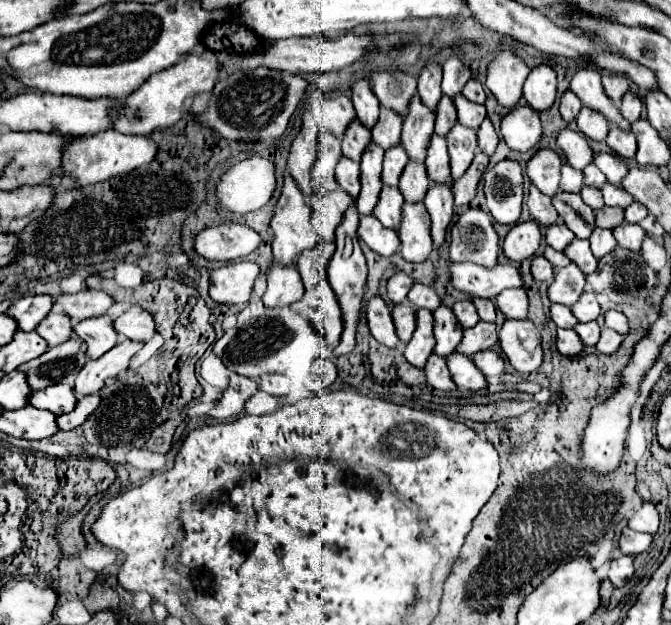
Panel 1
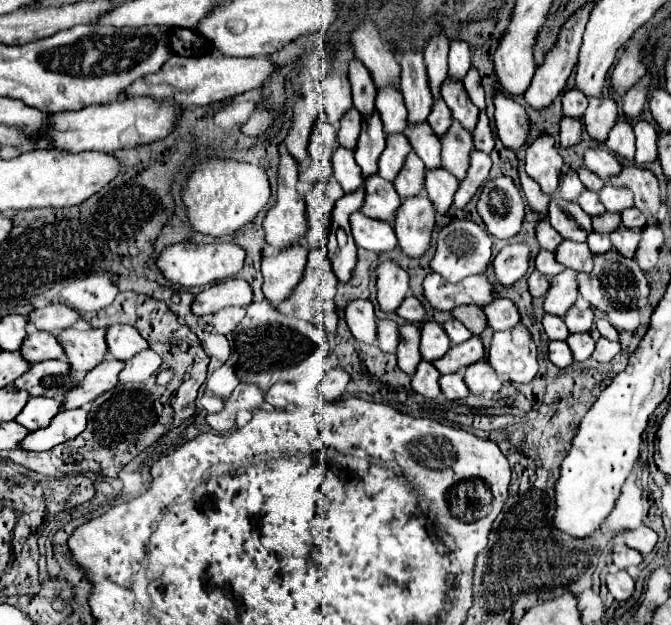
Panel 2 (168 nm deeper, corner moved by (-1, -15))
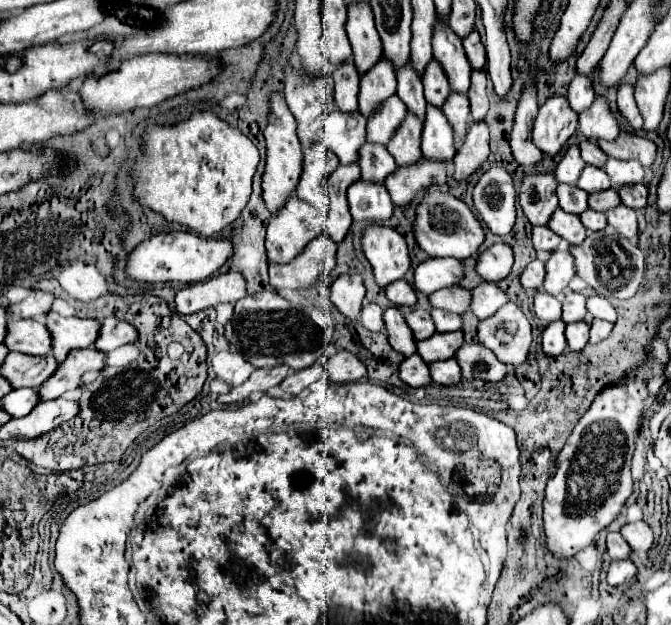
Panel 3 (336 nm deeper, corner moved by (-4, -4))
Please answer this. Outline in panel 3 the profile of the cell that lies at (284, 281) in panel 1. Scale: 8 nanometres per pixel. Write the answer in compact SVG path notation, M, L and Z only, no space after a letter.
M290 197L286 201L286 205L280 209L280 213L276 217L272 217L268 231L266 231L268 263L280 265L280 263L286 263L286 261L294 261L296 255L300 255L304 251L304 247L324 231L324 221L326 221L326 215L322 211L318 211L316 207L300 201L298 197Z

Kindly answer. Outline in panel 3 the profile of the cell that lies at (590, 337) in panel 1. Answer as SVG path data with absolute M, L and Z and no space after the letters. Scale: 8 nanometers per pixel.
M586 321L568 323L566 325L566 341L568 341L568 347L572 351L584 349L584 345L588 343L588 331L590 331L590 325Z

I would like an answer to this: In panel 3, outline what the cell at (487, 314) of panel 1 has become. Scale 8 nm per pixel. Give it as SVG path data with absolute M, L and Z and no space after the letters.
M458 285L456 287L446 287L446 289L440 289L438 293L432 293L430 303L434 307L440 307L440 309L462 315L472 305L472 291L464 289L464 287L458 287Z

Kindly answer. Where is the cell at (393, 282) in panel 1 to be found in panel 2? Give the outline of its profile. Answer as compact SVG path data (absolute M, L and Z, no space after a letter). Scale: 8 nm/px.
M393 260L381 262L377 268L377 302L383 312L395 312L397 304L409 294L409 274Z

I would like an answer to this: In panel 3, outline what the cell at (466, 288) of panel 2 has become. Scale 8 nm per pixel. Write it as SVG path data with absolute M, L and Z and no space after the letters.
M438 257L438 259L428 259L420 263L414 271L414 287L426 295L460 285L464 279L464 263L452 257Z

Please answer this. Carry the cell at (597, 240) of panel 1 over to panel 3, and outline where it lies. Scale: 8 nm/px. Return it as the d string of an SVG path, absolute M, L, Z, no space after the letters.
M594 209L584 211L584 213L580 215L580 219L582 219L584 227L590 229L590 231L602 231L602 229L606 227L606 215L600 213L600 211L594 211Z

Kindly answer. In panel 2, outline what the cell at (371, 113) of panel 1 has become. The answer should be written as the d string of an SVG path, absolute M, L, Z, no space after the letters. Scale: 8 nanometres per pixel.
M357 58L349 62L349 82L353 88L353 106L359 108L363 118L367 118L375 110L377 88L369 70Z

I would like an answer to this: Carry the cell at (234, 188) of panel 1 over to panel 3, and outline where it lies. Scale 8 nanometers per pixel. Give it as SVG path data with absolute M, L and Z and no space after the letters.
M206 111L194 113L188 121L176 127L152 127L144 139L144 155L136 161L134 167L134 171L138 173L136 197L144 207L160 213L168 221L182 223L202 235L220 233L224 227L240 217L252 195L252 179L260 163L260 153L248 137Z

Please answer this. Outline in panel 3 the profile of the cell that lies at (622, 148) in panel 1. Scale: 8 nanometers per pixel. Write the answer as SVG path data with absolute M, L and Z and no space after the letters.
M620 85L618 87L618 97L616 97L616 105L618 105L618 111L620 115L624 117L626 125L632 129L632 131L640 131L642 129L642 117L638 113L638 107L636 107L636 101L634 101L634 89L630 85Z

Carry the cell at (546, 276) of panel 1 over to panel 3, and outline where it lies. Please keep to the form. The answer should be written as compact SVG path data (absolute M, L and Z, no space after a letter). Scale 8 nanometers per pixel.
M534 259L520 275L520 281L526 289L540 289L544 283L544 263L540 259Z

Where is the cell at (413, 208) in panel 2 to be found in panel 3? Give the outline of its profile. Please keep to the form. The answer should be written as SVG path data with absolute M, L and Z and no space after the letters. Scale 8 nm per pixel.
M422 159L418 165L398 167L396 173L386 179L386 189L396 207L408 209L416 193L444 185L446 177L448 167L444 163Z

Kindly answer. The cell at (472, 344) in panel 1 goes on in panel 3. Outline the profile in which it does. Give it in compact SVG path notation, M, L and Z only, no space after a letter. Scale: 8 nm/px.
M452 331L452 333L434 333L430 339L420 341L416 347L418 347L418 355L422 355L426 363L432 363L432 361L446 361L454 357L460 345L464 345L464 333Z

